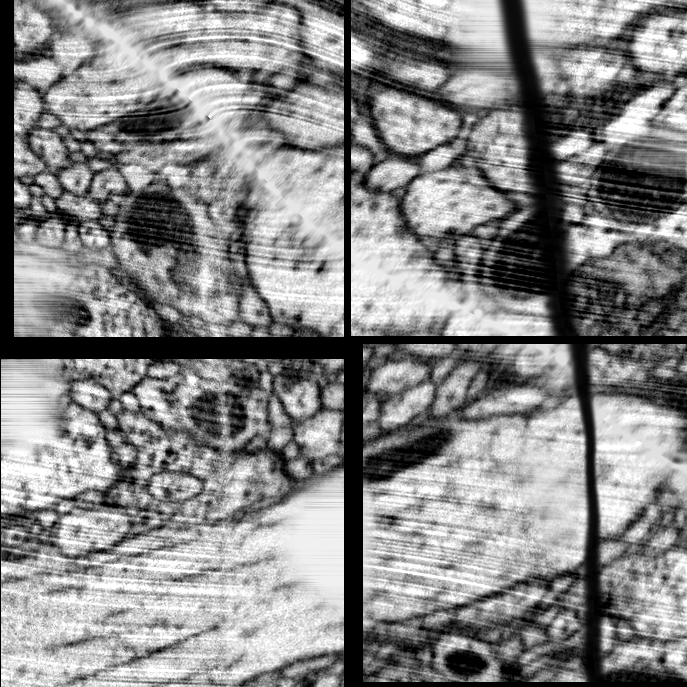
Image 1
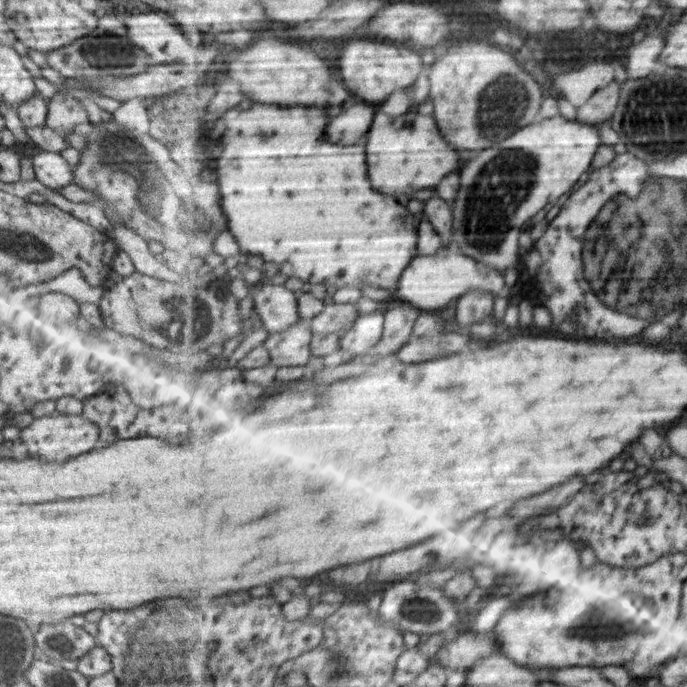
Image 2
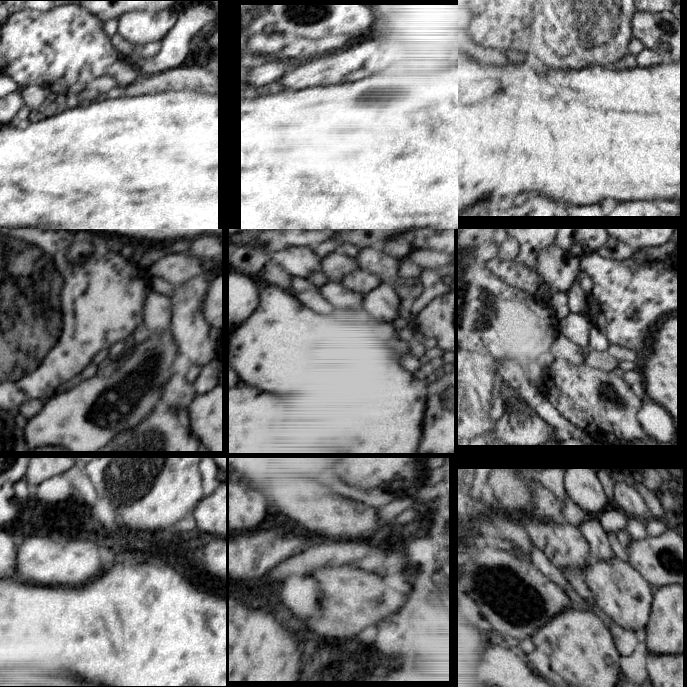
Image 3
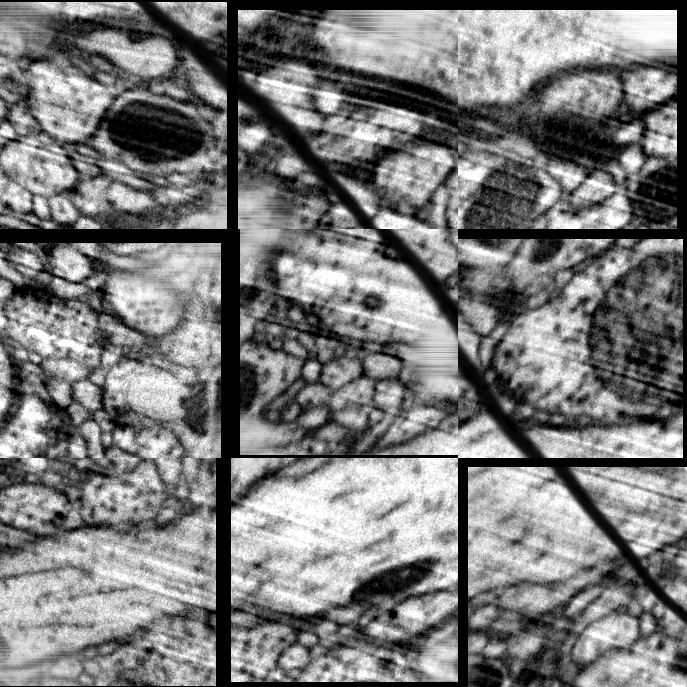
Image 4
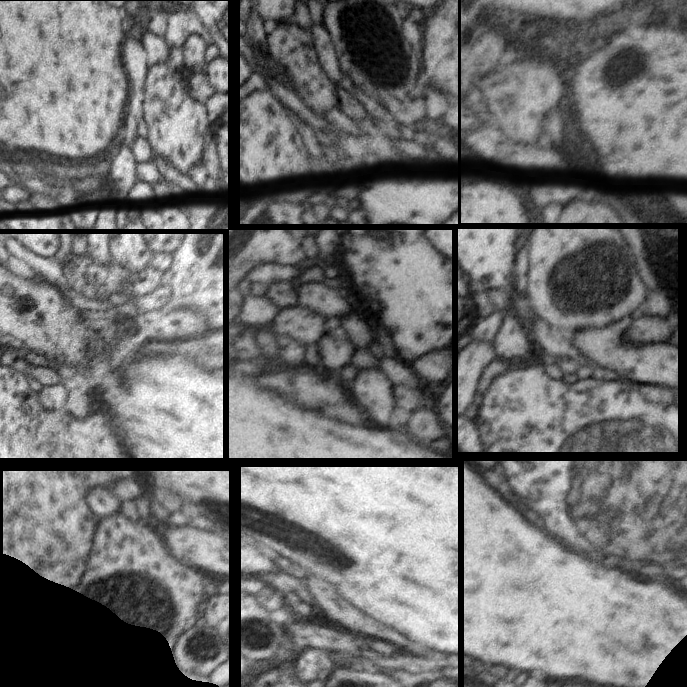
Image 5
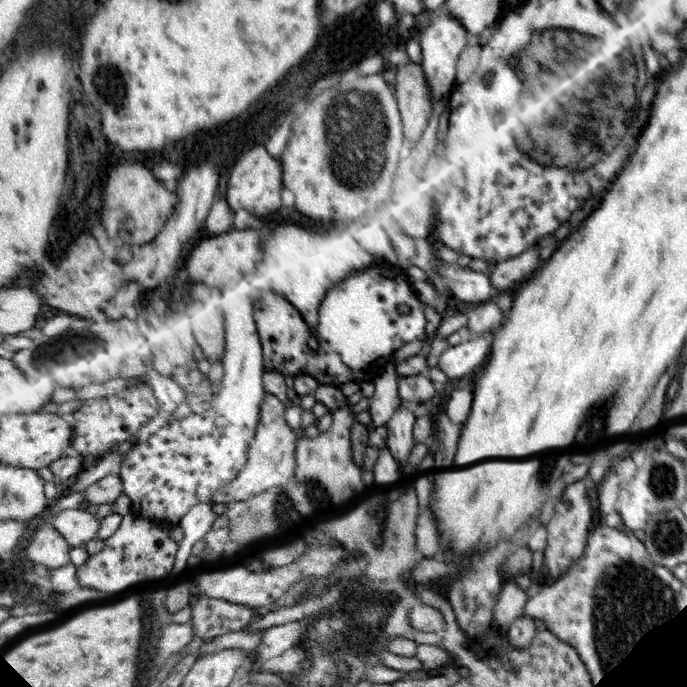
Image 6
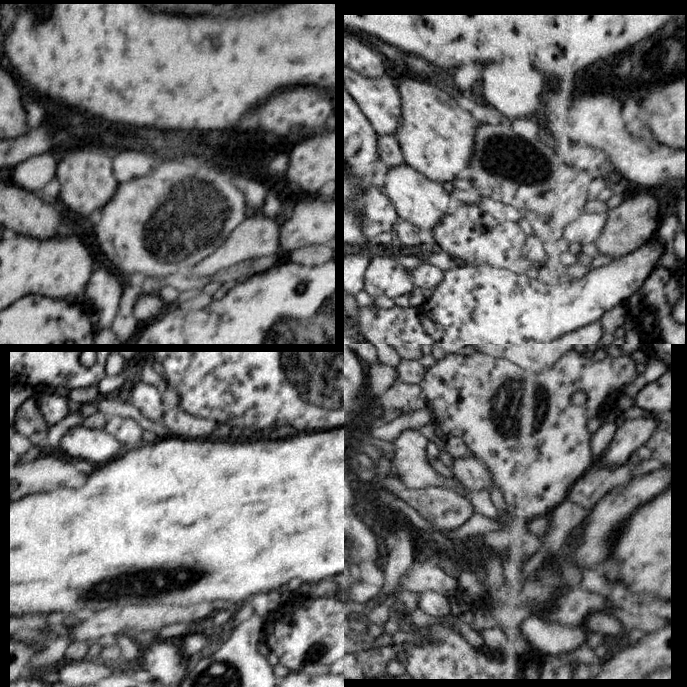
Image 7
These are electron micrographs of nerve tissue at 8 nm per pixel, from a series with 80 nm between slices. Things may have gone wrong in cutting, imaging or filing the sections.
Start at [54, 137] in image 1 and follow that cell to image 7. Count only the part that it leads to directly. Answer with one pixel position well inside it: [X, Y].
[417, 199]

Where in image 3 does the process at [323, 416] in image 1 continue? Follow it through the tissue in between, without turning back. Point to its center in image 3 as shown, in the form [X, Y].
[384, 266]

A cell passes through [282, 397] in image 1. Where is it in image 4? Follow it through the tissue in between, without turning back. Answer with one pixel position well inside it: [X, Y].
[341, 372]

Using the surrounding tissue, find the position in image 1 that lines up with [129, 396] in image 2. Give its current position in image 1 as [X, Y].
[147, 488]

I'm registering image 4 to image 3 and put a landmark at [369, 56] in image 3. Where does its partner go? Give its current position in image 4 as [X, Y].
[405, 621]

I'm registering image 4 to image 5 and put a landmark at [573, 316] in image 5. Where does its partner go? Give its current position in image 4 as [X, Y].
[520, 245]

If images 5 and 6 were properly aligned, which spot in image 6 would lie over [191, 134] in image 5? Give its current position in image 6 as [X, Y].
[144, 535]

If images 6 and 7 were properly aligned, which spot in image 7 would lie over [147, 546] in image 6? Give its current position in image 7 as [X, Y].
[417, 337]

